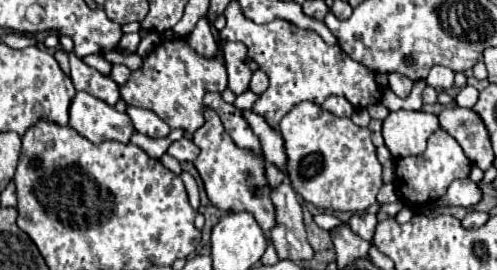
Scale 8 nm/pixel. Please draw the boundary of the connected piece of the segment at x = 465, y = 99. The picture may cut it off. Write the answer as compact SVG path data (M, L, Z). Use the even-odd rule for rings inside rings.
M465 85L461 89L461 93L455 97L455 101L459 107L473 107L477 103L477 95L479 95L479 91L473 85Z

